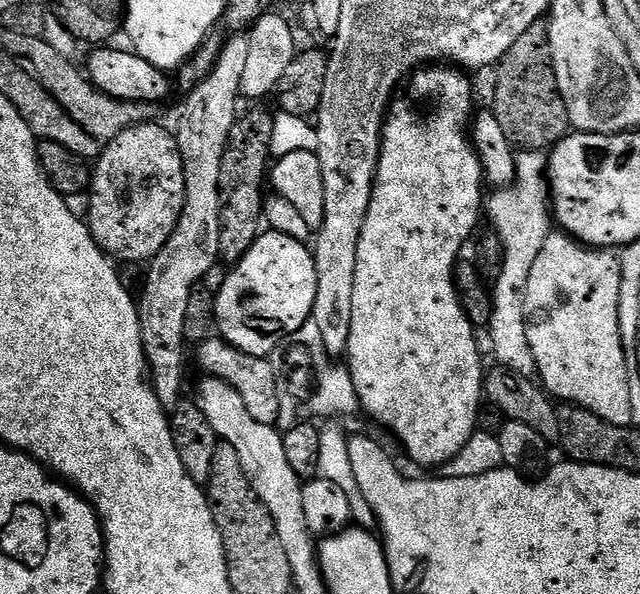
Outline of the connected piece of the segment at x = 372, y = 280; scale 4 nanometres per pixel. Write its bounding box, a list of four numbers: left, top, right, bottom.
[345,66,484,469]

